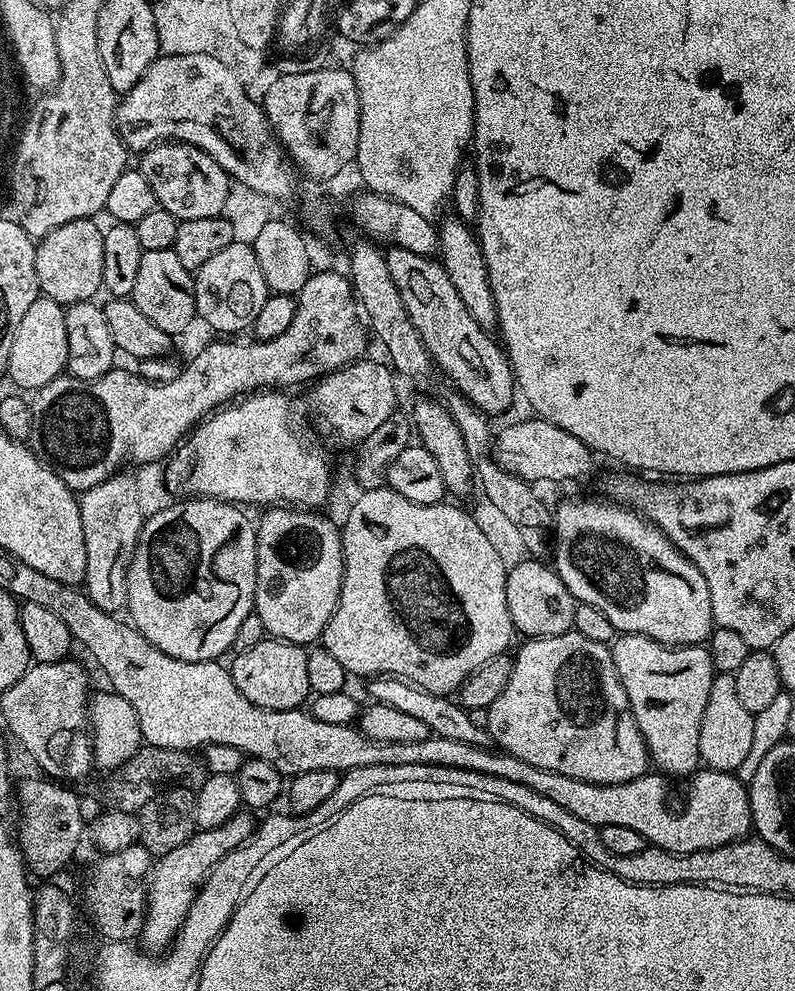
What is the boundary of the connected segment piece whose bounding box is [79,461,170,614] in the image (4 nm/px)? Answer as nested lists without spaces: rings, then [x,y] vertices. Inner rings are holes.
[[[161,461],[123,469],[98,486],[81,493],[79,514],[86,543],[86,574],[84,590],[100,609],[117,613],[127,603],[125,578],[137,546],[141,528],[148,517],[147,500],[169,499],[166,468]]]

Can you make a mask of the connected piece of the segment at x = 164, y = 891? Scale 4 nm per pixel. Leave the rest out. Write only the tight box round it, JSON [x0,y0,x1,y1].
[139,810,258,950]

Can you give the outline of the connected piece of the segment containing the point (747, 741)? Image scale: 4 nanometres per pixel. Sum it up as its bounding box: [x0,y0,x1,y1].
[698,672,754,773]

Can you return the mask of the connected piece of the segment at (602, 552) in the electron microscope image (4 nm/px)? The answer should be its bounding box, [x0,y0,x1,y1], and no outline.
[554,498,714,648]

